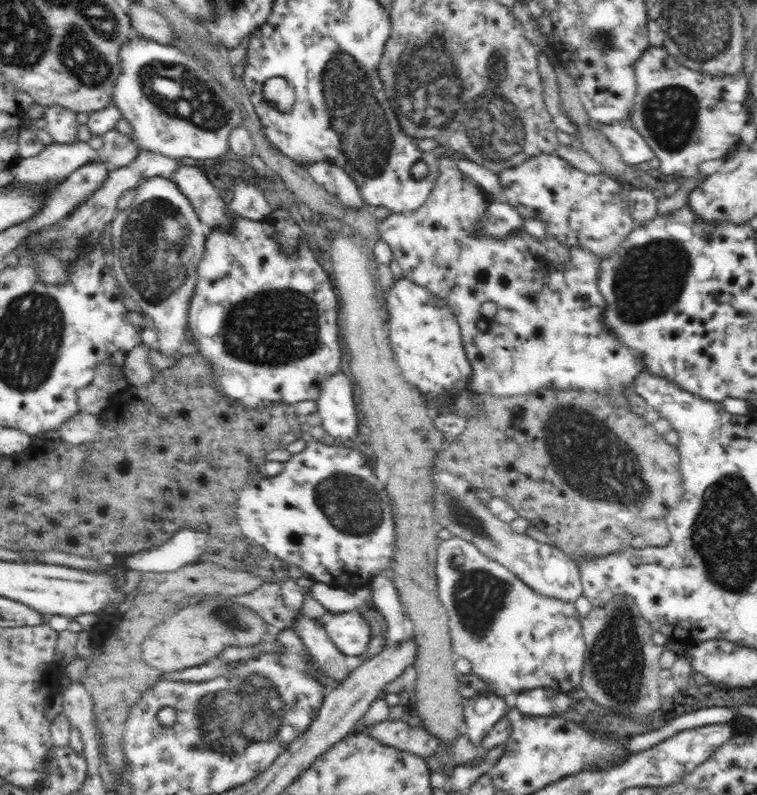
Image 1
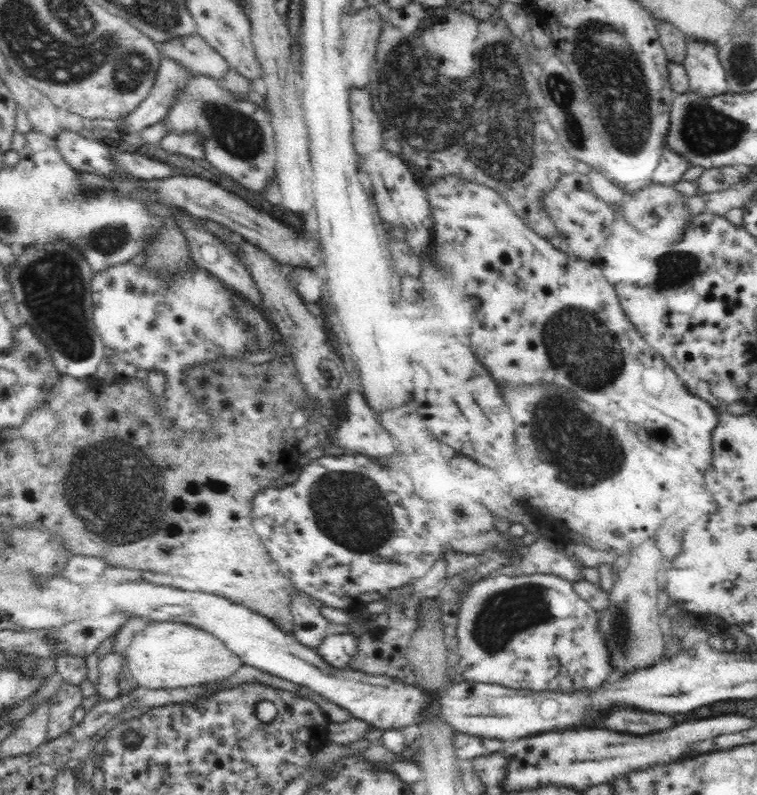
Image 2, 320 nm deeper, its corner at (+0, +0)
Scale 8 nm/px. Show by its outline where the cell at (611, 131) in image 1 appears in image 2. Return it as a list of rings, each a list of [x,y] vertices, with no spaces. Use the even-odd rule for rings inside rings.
[[[667,148],[661,153],[661,158],[655,167],[651,169],[650,178],[653,182],[662,185],[676,185],[695,172],[696,170],[684,156]]]

